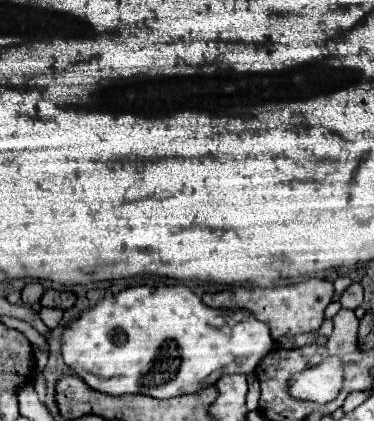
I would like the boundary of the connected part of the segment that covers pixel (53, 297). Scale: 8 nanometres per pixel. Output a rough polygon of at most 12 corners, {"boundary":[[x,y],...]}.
{"boundary":[[48,289],[40,299],[42,307],[70,309],[76,295]]}

